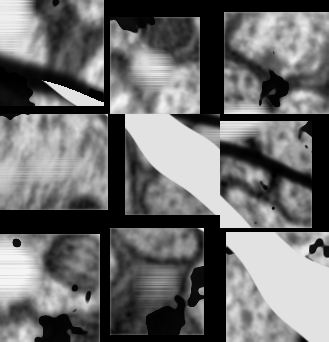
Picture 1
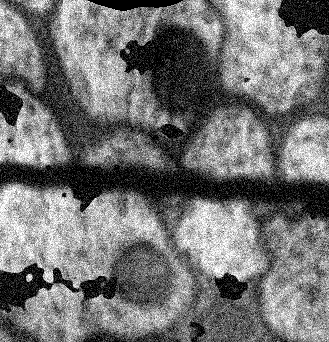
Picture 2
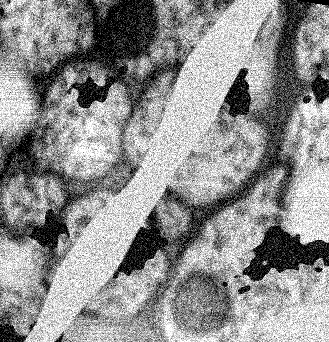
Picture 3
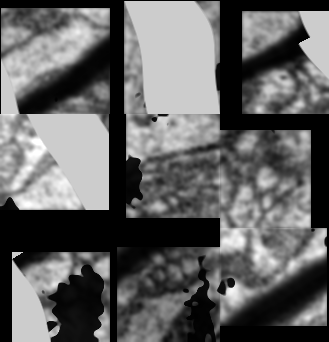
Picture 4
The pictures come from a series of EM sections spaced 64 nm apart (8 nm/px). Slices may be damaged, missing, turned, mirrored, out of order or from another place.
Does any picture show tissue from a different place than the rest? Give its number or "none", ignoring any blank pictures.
4

